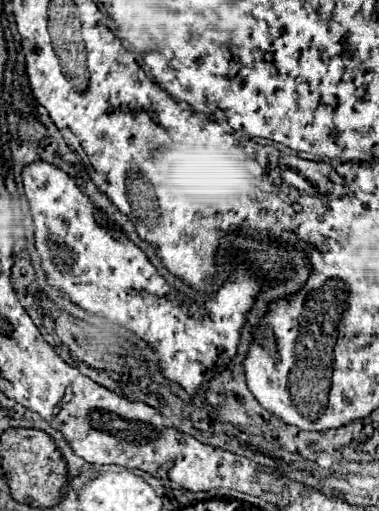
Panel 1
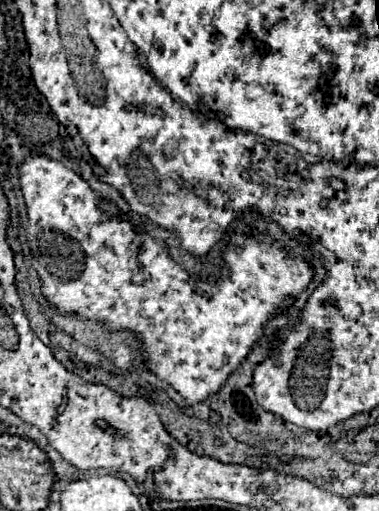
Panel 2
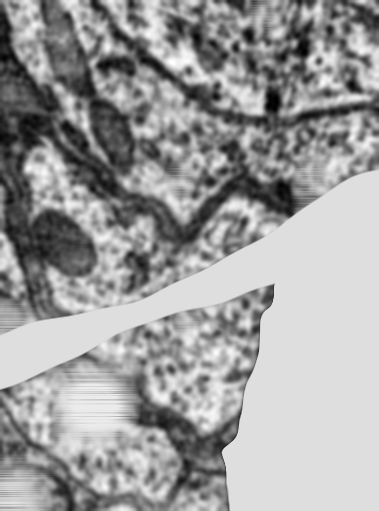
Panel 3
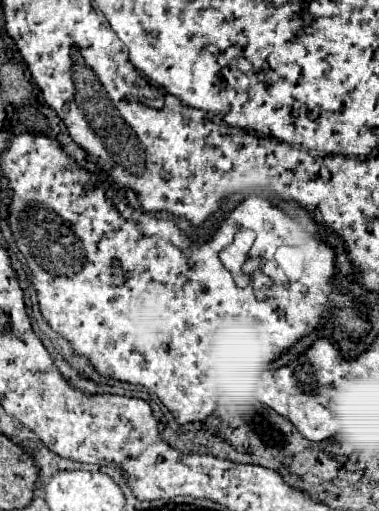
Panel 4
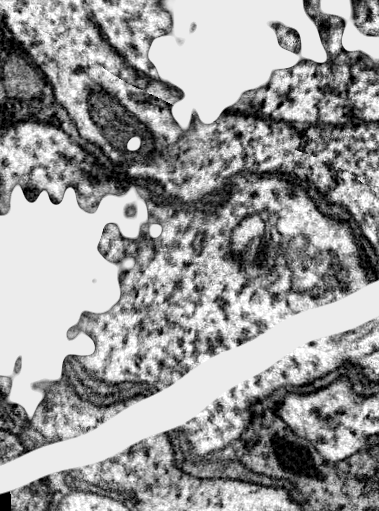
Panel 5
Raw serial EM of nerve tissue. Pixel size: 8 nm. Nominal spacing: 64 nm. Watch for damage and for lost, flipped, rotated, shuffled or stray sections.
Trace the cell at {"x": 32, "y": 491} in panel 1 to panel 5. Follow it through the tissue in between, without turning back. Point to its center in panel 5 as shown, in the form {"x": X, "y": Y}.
{"x": 24, "y": 496}

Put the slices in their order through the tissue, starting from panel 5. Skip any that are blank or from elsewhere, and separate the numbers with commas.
5, 4, 3, 2, 1

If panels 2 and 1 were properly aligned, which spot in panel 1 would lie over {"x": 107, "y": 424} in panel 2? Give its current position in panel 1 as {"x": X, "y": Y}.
{"x": 113, "y": 421}

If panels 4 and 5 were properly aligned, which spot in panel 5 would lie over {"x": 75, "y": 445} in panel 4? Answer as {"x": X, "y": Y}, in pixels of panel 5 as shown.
{"x": 95, "y": 471}

